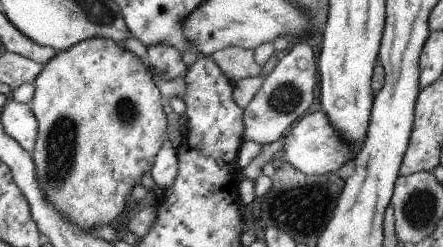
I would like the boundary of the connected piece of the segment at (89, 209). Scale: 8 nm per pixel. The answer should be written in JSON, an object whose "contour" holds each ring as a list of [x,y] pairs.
{"contour":[[[94,37],[82,41],[66,51],[57,53],[46,65],[43,65],[42,71],[32,84],[35,92],[30,108],[37,119],[39,132],[31,158],[36,166],[37,180],[45,191],[46,198],[83,231],[90,231],[89,228],[94,224],[108,225],[110,220],[114,220],[118,214],[122,214],[122,210],[126,206],[124,198],[130,194],[132,186],[142,180],[144,170],[148,172],[152,168],[154,156],[160,150],[160,146],[164,144],[164,140],[166,140],[166,114],[162,112],[163,95],[161,90],[158,89],[157,82],[150,80],[150,70],[136,54],[110,38]]]}

